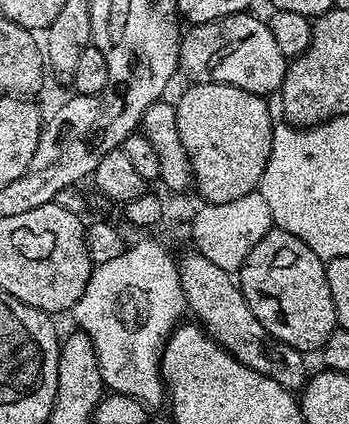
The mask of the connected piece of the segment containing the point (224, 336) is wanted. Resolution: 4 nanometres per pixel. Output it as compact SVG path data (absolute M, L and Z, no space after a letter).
M196 249L190 250L190 255L180 256L177 268L188 314L205 328L214 341L230 351L240 363L255 369L255 373L263 373L263 377L271 377L271 381L279 381L279 385L288 391L297 393L304 388L307 382L306 356L283 341L269 338L259 317L251 313L251 305L247 305L247 297L243 297L240 282L235 278L234 272L219 269Z

